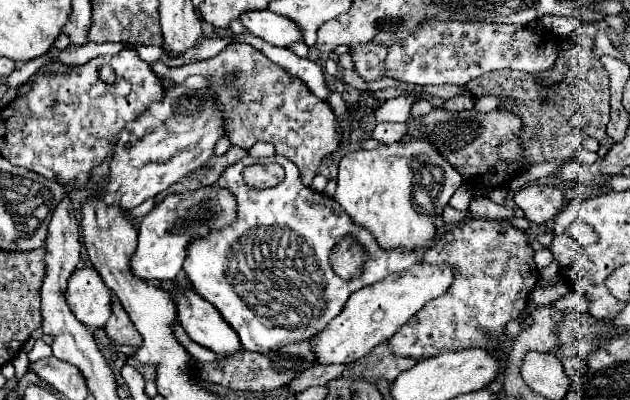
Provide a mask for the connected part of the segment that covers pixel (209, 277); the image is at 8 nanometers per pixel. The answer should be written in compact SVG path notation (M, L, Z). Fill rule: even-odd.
M246 156L246 160L240 160L232 166L228 166L220 178L212 186L214 190L228 190L234 200L236 200L236 220L232 226L222 228L222 230L210 230L208 236L200 240L192 240L186 248L186 260L182 270L186 272L188 280L192 282L194 290L208 300L220 316L234 328L234 332L240 338L242 350L246 352L260 352L266 354L268 350L278 350L290 342L302 342L312 336L316 336L346 304L346 298L374 282L384 280L390 274L404 272L412 264L418 262L418 252L410 250L384 250L380 244L374 240L374 236L358 226L348 212L330 196L324 192L314 192L312 188L304 186L300 180L300 172L294 162L286 160L284 156L270 156L270 158L252 158ZM260 162L276 162L286 170L286 178L266 190L256 190L248 188L242 180L242 170L246 164L260 164ZM346 234L352 234L362 242L368 250L368 260L364 264L364 272L356 280L342 280L338 278L332 268L330 268L330 252L336 246L340 238Z

